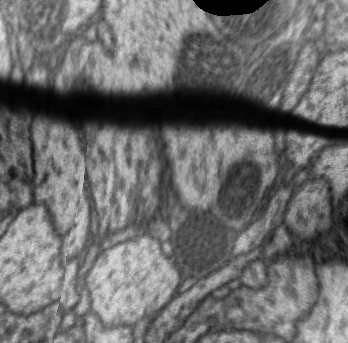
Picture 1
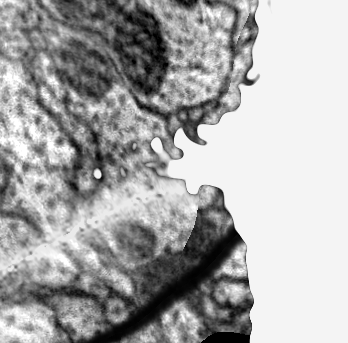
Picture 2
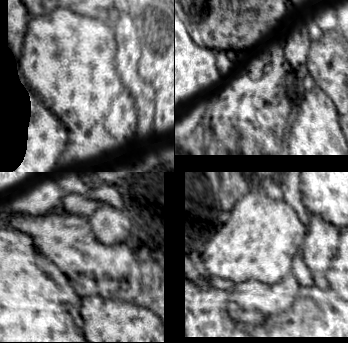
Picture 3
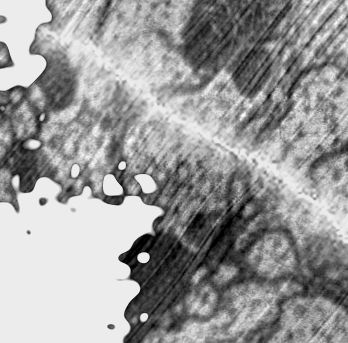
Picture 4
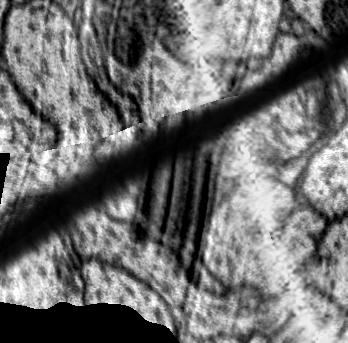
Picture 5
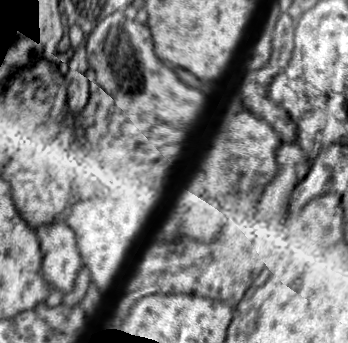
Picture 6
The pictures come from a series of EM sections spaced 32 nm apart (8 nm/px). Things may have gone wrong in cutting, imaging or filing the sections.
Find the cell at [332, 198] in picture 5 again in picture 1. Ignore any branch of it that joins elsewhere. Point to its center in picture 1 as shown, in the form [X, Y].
[62, 178]

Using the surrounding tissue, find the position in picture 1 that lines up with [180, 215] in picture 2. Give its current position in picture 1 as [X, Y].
[205, 140]

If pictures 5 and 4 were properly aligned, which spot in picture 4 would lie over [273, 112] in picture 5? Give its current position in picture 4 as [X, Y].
[73, 184]

